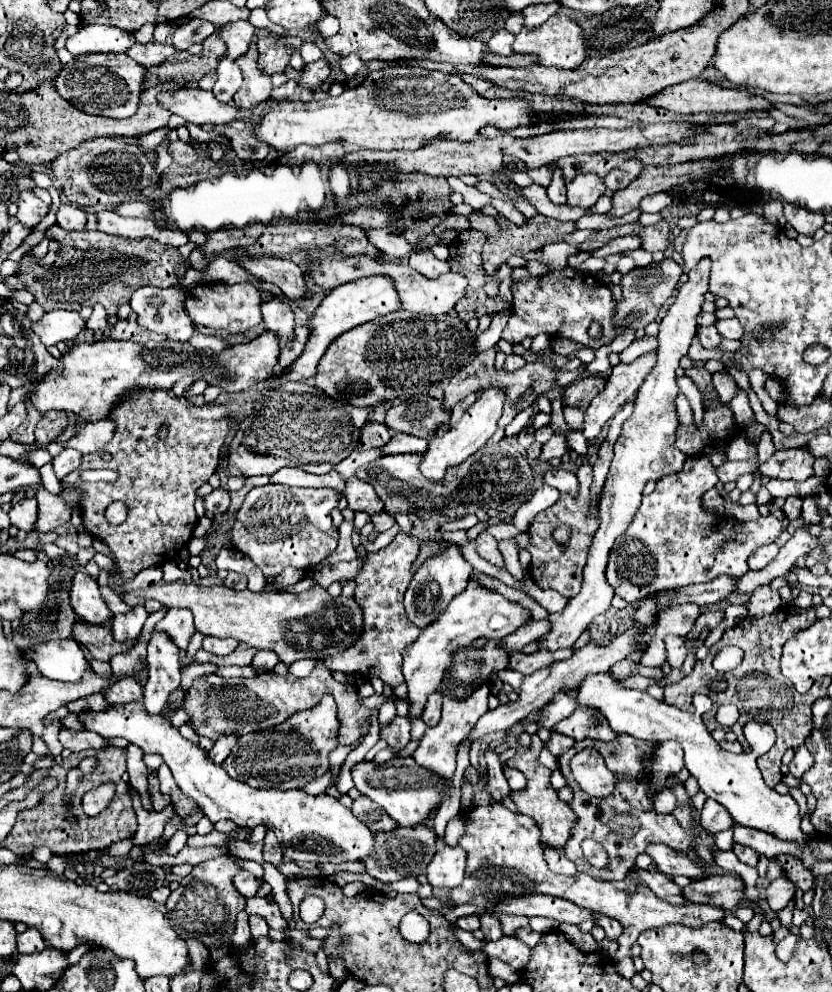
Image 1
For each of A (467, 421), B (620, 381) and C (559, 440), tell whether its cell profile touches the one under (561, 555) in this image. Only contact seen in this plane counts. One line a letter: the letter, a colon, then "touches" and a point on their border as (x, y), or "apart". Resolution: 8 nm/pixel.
A: apart
B: touches (583, 435)
C: touches (566, 441)

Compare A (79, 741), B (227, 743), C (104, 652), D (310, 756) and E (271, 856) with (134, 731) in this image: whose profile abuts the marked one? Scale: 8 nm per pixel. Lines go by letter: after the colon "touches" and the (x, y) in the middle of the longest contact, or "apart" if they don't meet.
A: touches (95, 732)
B: touches (212, 760)
C: apart
D: touches (257, 787)
E: touches (278, 841)

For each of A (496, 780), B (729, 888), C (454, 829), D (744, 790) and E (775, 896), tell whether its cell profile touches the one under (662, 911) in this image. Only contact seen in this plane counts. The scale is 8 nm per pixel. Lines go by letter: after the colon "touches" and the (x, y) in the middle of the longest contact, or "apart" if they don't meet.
A: touches (488, 786)
B: touches (710, 904)
C: touches (464, 829)
D: apart
E: apart

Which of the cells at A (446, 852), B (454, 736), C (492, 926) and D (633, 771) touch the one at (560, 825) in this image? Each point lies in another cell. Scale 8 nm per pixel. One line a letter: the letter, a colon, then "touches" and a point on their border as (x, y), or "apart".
A: apart
B: apart
C: apart
D: touches (572, 826)

